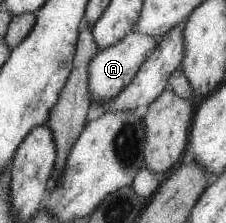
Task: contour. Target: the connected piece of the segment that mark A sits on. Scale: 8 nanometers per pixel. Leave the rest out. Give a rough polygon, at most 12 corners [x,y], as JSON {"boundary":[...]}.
{"boundary":[[134,31],[89,64],[89,90],[109,104],[159,44]]}

